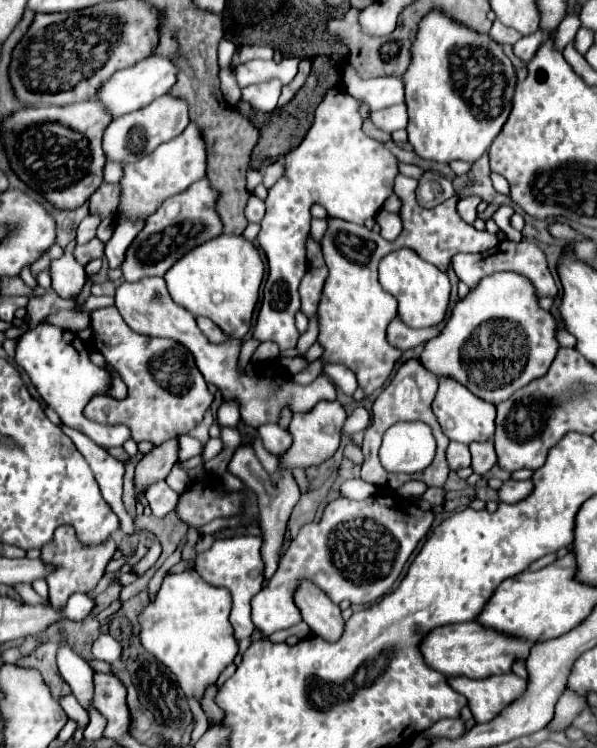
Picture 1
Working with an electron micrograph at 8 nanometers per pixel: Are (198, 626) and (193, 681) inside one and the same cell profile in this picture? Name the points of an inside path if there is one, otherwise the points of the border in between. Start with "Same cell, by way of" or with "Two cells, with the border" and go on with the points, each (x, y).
Same cell, by way of (197, 654)

